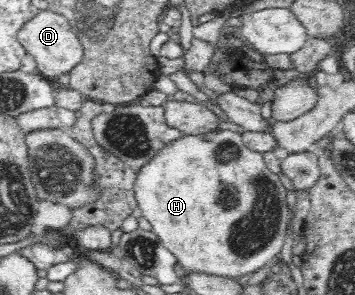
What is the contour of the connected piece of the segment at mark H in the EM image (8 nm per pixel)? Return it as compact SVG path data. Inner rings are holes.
M218 130L176 139L139 169L133 189L137 207L152 225L151 230L189 273L238 279L272 263L284 247L290 212L287 190L266 166L262 154L248 149L238 132Z

